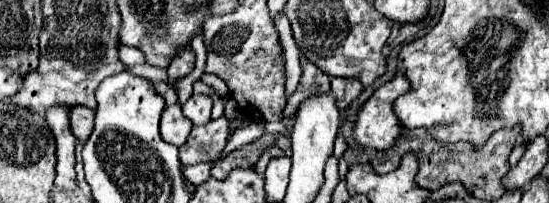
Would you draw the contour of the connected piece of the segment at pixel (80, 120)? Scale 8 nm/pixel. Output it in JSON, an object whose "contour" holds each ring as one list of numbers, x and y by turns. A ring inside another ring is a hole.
{"contour":[[71,106,71,132,77,136,77,140,85,142,93,130,95,112,85,106]]}

